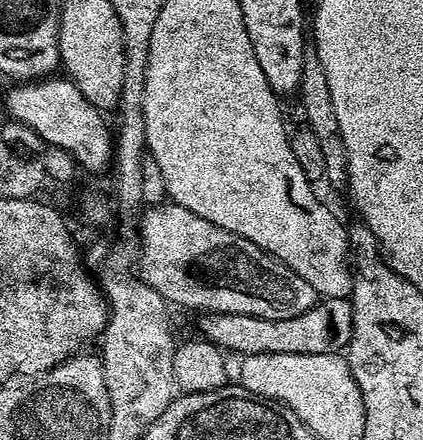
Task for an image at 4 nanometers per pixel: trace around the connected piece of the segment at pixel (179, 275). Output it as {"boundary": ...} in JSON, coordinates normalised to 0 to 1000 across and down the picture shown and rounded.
{"boundary":[[[411,459],[369,464],[350,470],[329,493],[333,495],[329,509],[324,507],[324,518],[336,543],[333,625],[345,645],[362,650],[362,659],[371,659],[371,668],[381,668],[397,693],[426,691],[433,700],[473,700],[473,711],[480,714],[527,711],[532,716],[605,718],[617,725],[678,725],[693,723],[697,716],[721,714],[749,689],[749,666],[730,641],[721,641],[721,632],[712,632],[712,623],[683,614],[683,605],[674,605],[652,582],[641,582],[626,568],[610,564],[598,550],[570,541],[570,532],[522,523],[522,514],[504,514],[504,505],[485,505],[485,495],[466,495],[466,486],[456,486],[456,477],[437,477],[437,468]]]}

